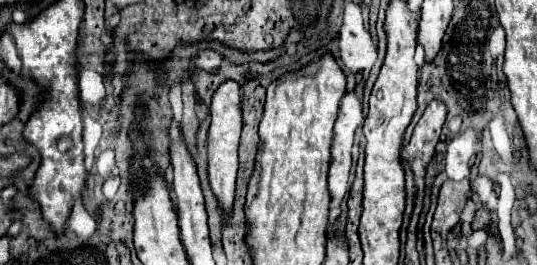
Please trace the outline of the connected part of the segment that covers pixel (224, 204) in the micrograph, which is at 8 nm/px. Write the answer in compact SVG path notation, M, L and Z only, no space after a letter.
M226 81L222 83L222 87L218 87L218 91L212 97L212 123L210 123L210 131L208 131L208 173L210 173L210 187L214 191L214 195L218 197L218 203L222 207L222 211L226 215L232 213L232 201L234 201L234 187L236 187L236 171L238 171L238 141L240 141L240 131L242 131L242 111L238 107L240 103L240 87L234 81Z

